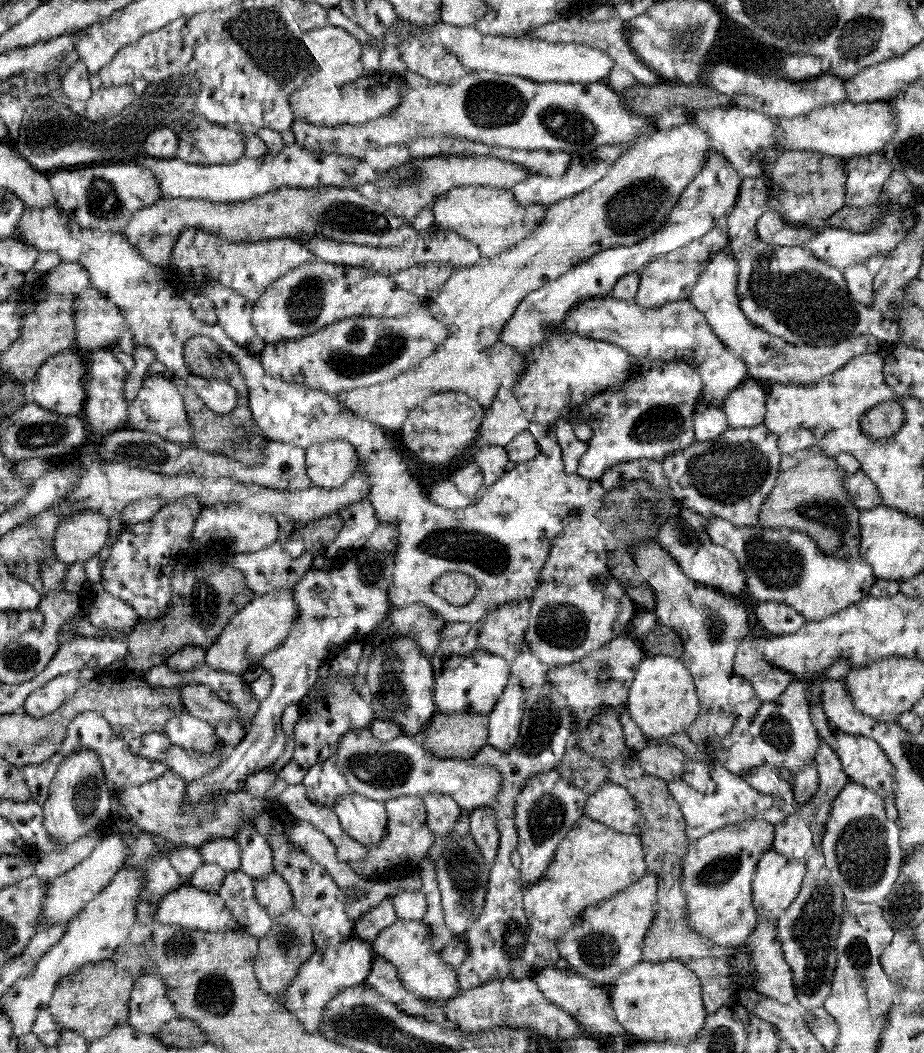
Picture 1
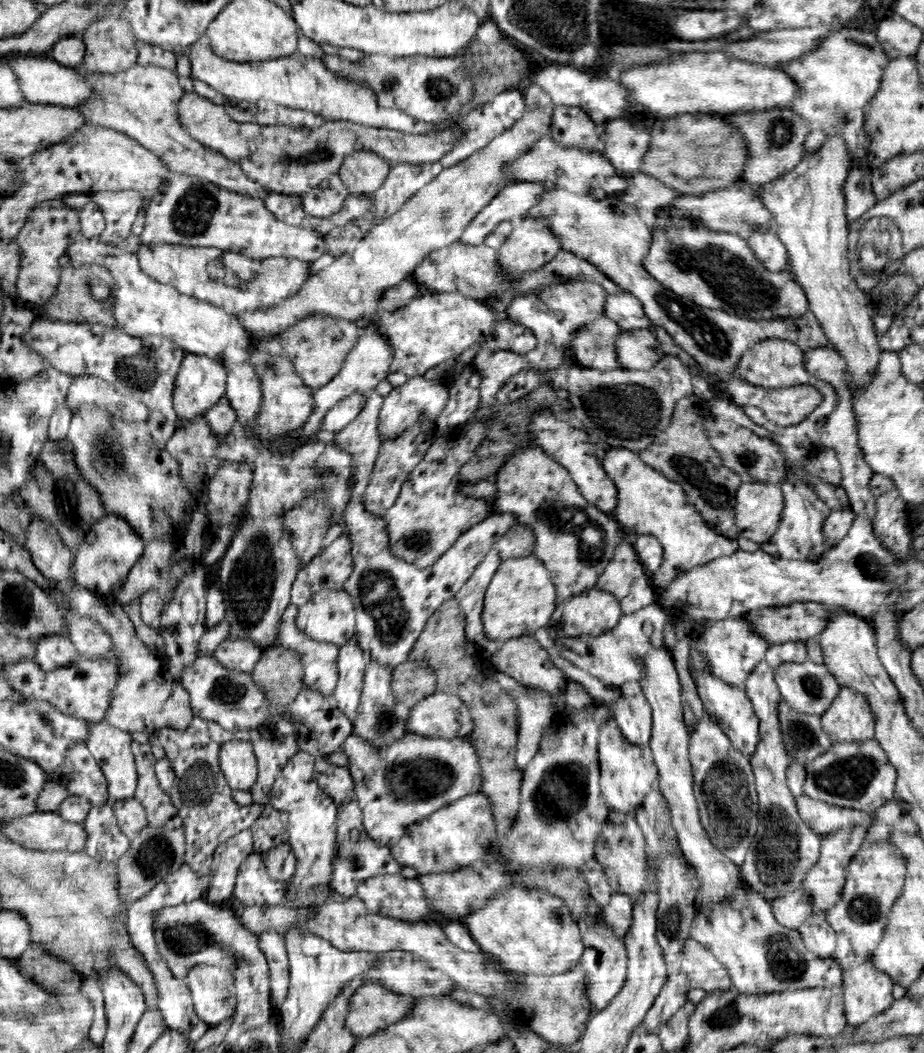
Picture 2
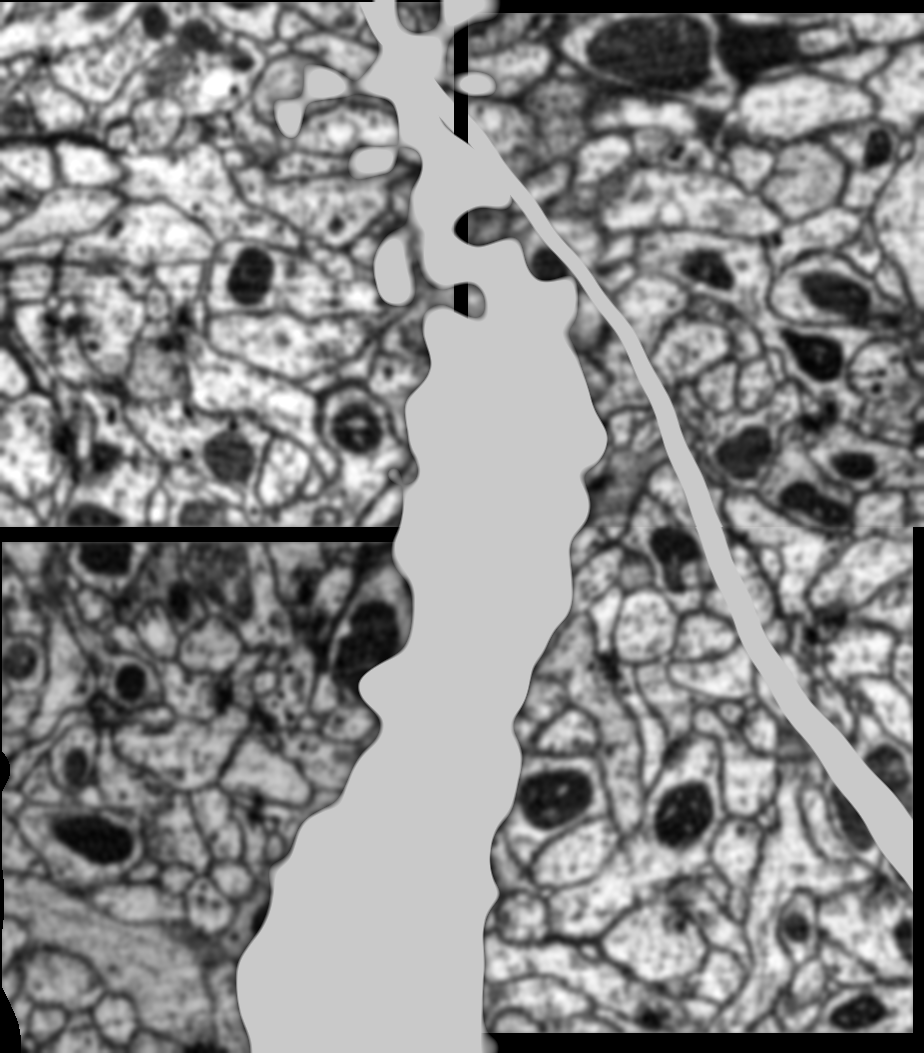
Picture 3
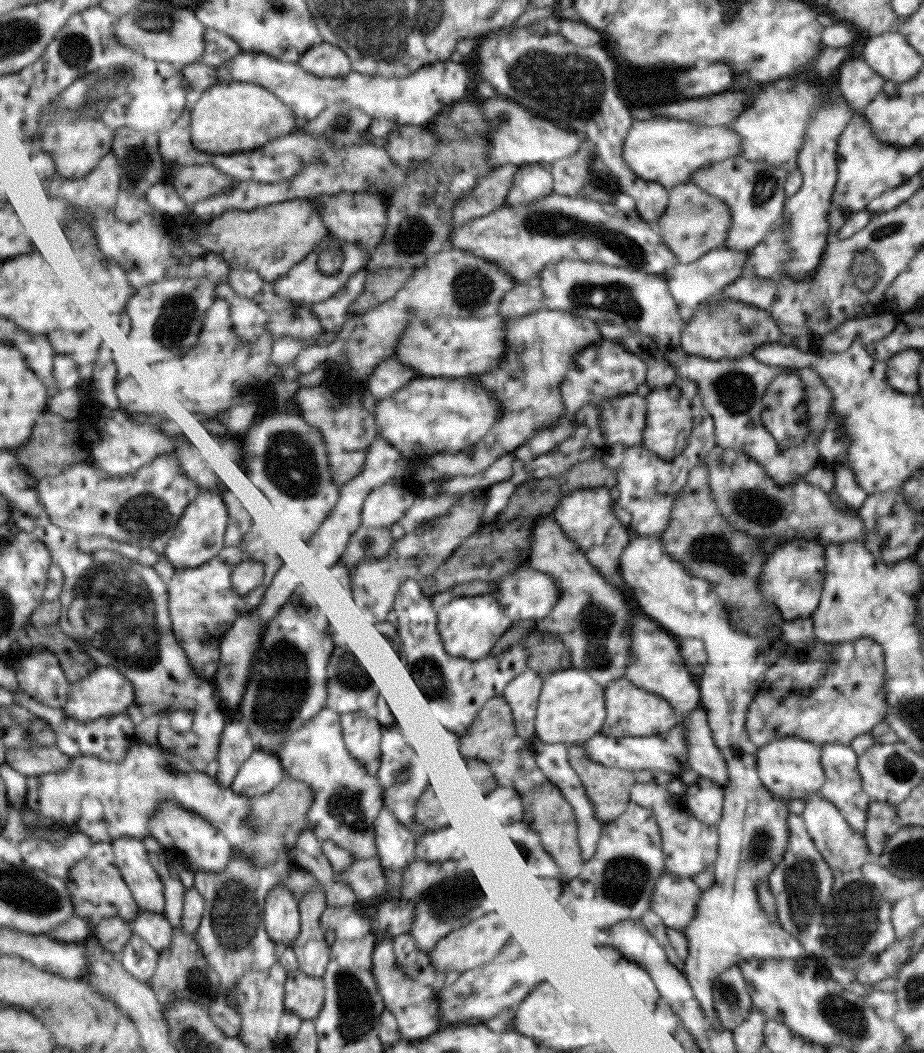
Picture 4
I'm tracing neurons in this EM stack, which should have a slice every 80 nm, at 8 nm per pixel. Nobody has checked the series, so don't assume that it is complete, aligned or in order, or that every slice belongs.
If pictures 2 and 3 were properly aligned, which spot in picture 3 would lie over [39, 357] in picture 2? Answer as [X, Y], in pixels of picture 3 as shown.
[128, 442]

